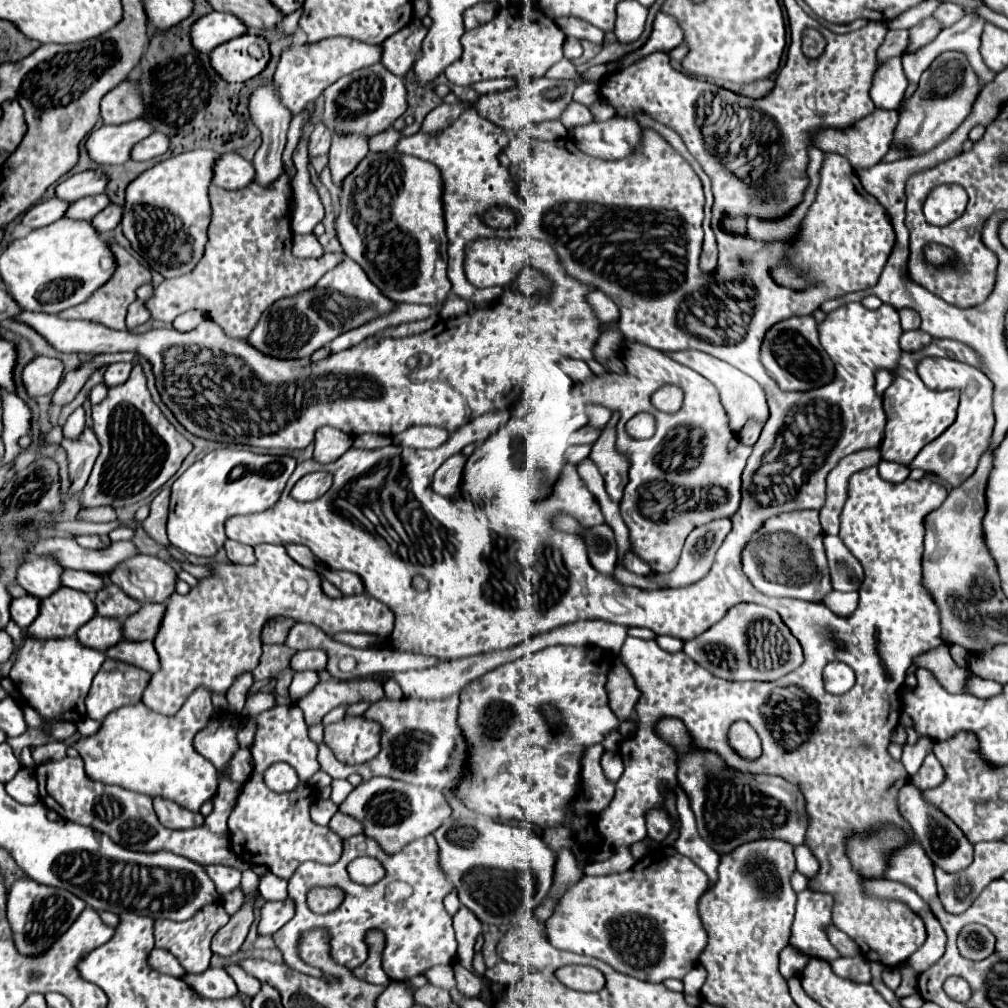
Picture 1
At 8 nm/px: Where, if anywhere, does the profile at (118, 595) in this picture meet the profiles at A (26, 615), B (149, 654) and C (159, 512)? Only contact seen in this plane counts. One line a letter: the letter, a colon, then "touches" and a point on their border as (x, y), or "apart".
A: apart
B: apart
C: apart

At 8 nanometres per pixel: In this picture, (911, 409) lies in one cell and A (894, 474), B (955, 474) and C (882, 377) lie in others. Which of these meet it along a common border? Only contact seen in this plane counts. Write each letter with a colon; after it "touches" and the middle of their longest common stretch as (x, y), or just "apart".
A: touches (894, 462)
B: touches (948, 426)
C: touches (892, 382)

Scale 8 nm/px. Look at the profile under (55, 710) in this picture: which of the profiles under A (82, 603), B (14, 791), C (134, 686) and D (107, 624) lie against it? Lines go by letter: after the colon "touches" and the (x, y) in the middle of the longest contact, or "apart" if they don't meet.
A: touches (51, 636)
B: apart
C: touches (90, 687)
D: touches (88, 646)

